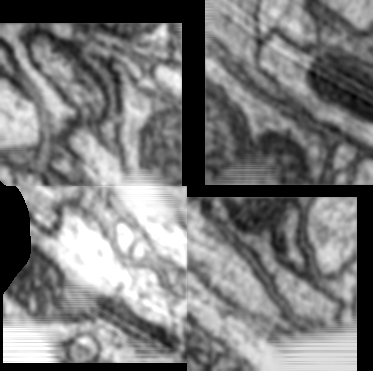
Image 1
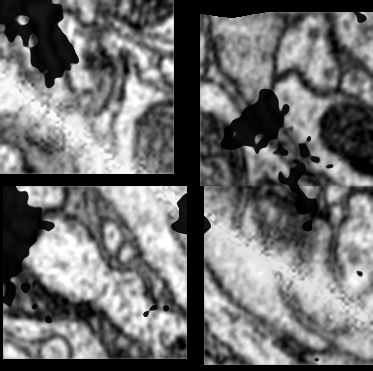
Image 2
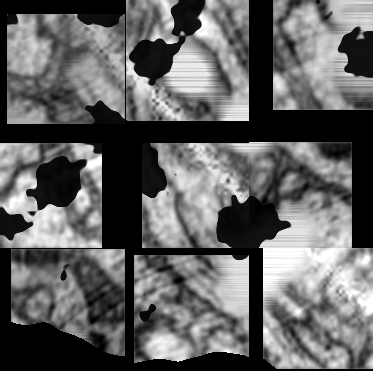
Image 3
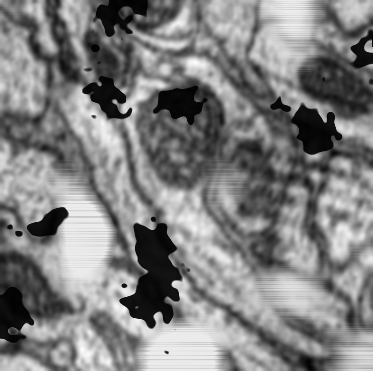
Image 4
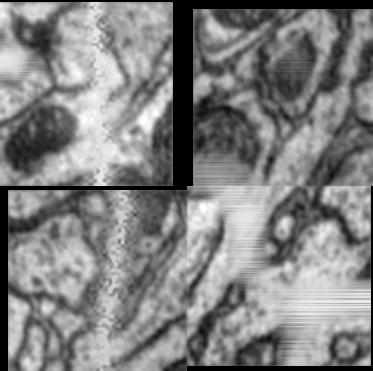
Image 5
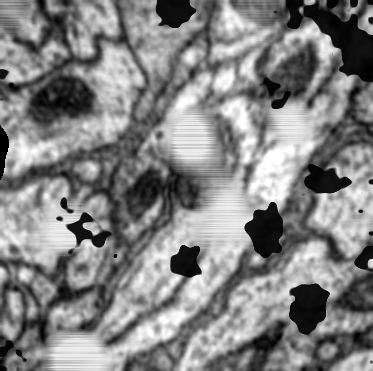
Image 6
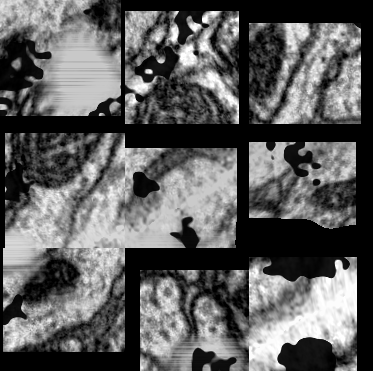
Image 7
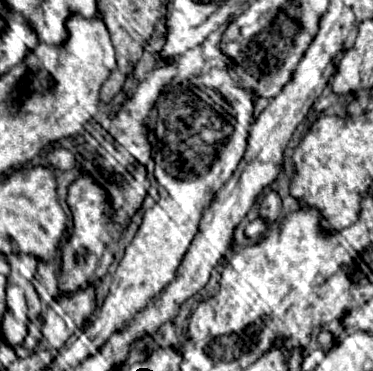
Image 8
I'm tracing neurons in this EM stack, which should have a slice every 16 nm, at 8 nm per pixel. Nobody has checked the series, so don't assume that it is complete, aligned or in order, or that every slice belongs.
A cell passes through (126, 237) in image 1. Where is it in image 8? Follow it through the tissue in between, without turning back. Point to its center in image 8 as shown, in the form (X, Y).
(271, 208)

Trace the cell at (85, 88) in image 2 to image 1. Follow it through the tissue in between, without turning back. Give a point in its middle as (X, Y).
(60, 66)

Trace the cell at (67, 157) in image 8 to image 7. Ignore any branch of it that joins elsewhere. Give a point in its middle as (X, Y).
(73, 347)

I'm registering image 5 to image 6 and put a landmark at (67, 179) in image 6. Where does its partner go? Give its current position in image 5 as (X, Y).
(76, 214)

